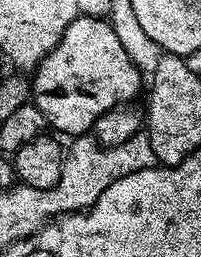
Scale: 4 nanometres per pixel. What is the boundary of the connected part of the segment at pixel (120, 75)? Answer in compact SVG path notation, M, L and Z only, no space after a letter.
M79 17L64 29L56 49L34 68L32 102L55 132L78 137L89 132L95 121L113 107L134 101L142 87L142 75L128 53L124 53L124 45L120 45L120 37L116 37L109 22Z

